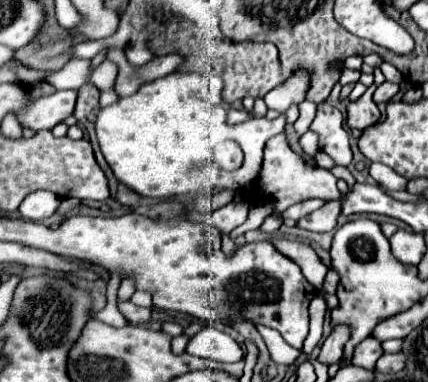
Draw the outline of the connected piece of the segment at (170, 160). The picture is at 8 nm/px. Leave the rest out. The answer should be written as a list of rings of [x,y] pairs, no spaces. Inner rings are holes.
[[[172,72],[164,78],[156,78],[152,82],[146,82],[138,88],[138,92],[118,98],[116,104],[110,104],[106,108],[100,108],[98,118],[96,118],[96,134],[98,142],[102,148],[102,154],[112,168],[114,176],[132,188],[134,192],[142,196],[152,196],[152,198],[168,198],[168,196],[180,196],[180,194],[208,194],[208,188],[216,188],[218,182],[218,166],[212,162],[210,148],[220,142],[222,138],[226,140],[236,140],[242,150],[244,150],[244,166],[236,172],[230,174],[230,186],[246,186],[248,180],[252,182],[258,176],[258,166],[262,166],[264,158],[264,146],[268,138],[278,136],[284,132],[284,116],[276,120],[266,120],[266,118],[256,118],[248,122],[240,122],[236,126],[230,126],[226,122],[226,108],[222,104],[208,104],[200,98],[200,86],[206,80],[204,74],[200,72]]]

